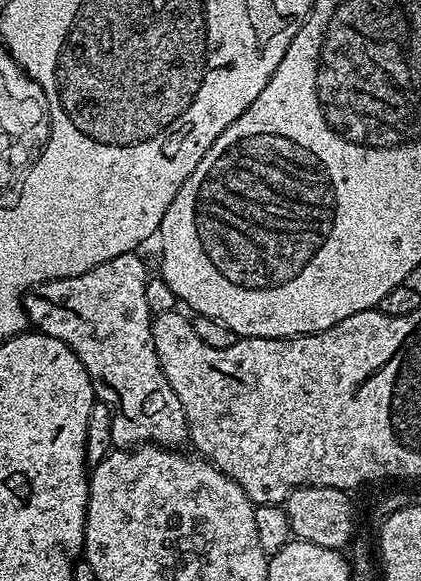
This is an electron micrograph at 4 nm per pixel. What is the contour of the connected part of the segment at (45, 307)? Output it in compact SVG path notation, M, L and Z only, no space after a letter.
M128 251L119 257L111 257L99 265L95 265L95 269L91 269L87 273L79 273L79 277L52 279L46 283L38 283L37 286L31 287L25 292L23 300L25 305L25 318L36 330L40 331L41 334L50 335L59 341L63 341L63 345L70 347L83 361L83 365L87 369L87 377L91 377L94 396L96 396L100 402L106 403L114 412L113 420L111 421L111 437L113 438L114 444L156 445L158 447L177 449L182 446L181 442L186 442L186 440L189 439L189 426L187 425L187 417L183 413L183 405L179 405L179 397L175 397L175 389L171 389L171 385L159 365L159 357L155 353L153 319L151 318L151 314L149 315L149 295L145 292L145 282L149 279L149 271L145 268L145 263L139 256L140 254Z

